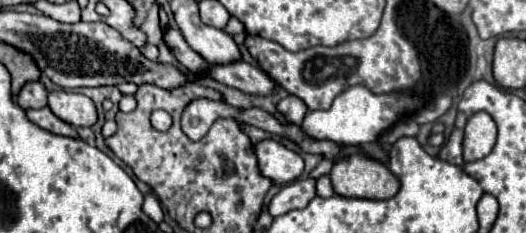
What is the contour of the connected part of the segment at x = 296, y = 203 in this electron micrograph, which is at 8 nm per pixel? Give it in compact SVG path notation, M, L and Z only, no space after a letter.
M299 179L291 185L285 185L269 203L269 213L279 217L291 209L303 209L315 197L315 179Z

